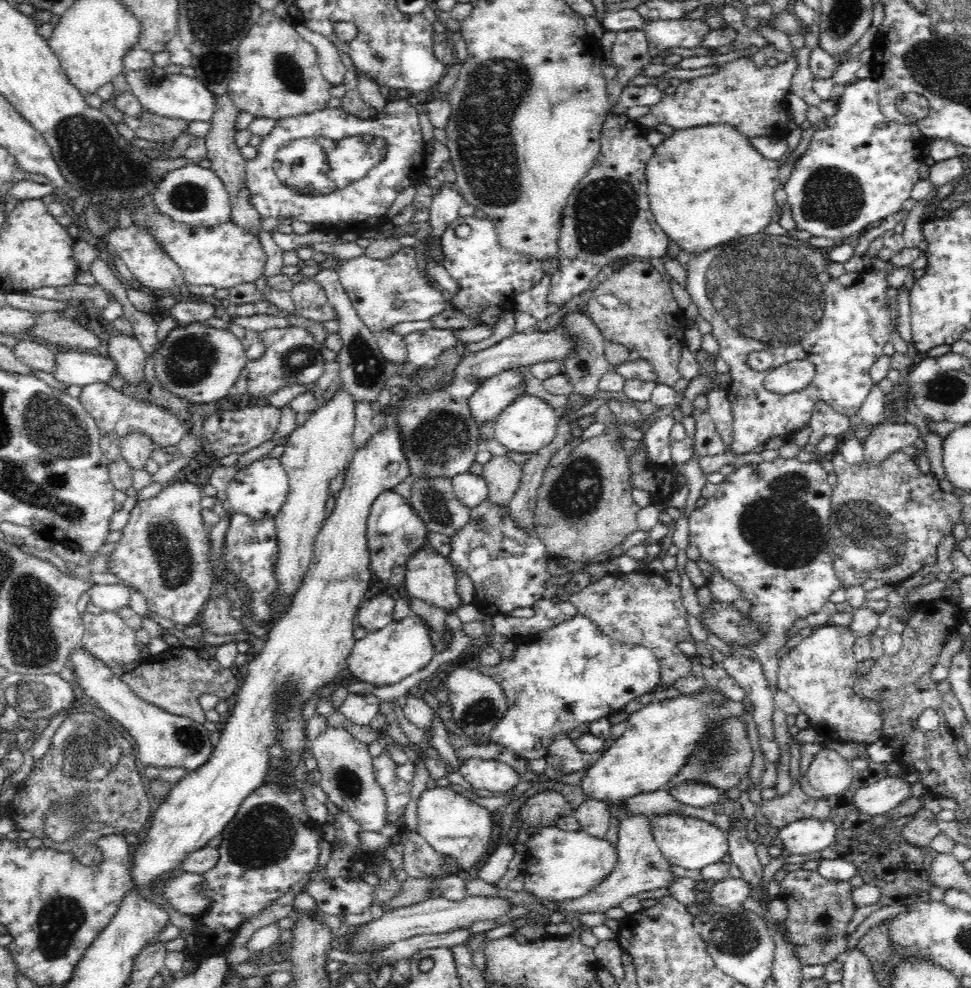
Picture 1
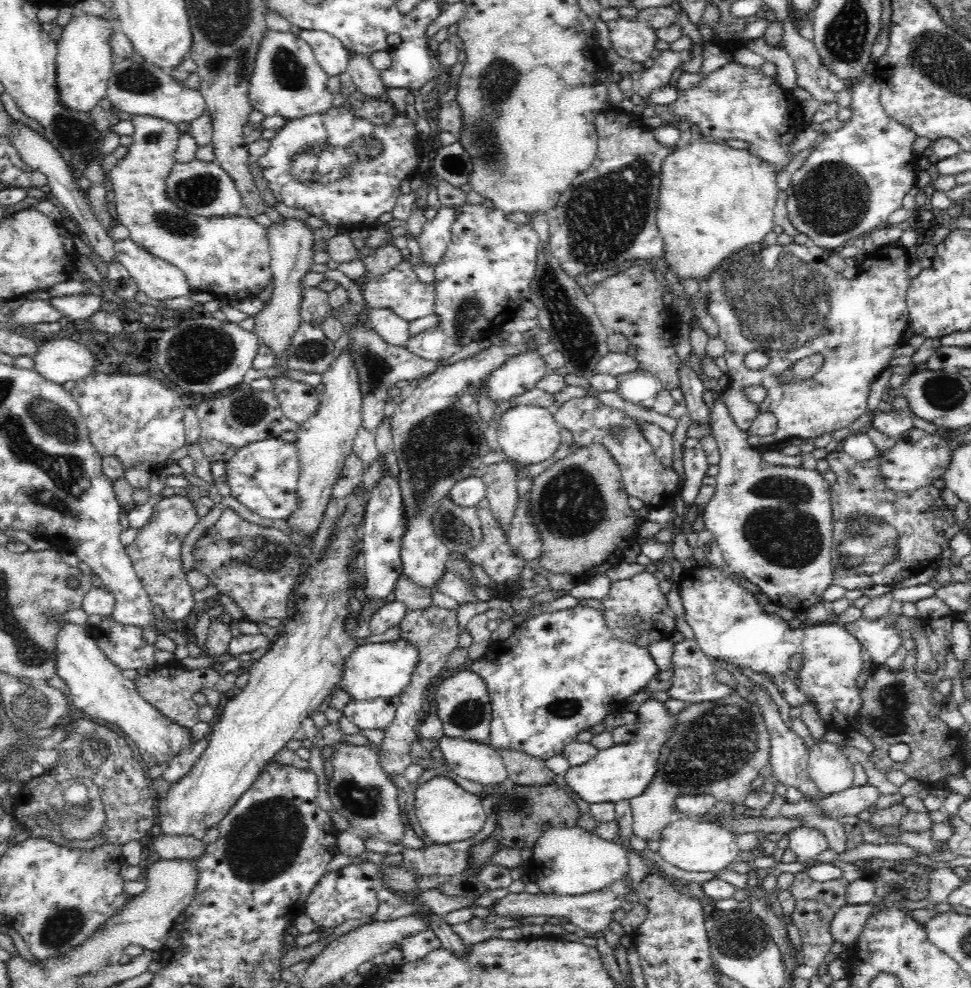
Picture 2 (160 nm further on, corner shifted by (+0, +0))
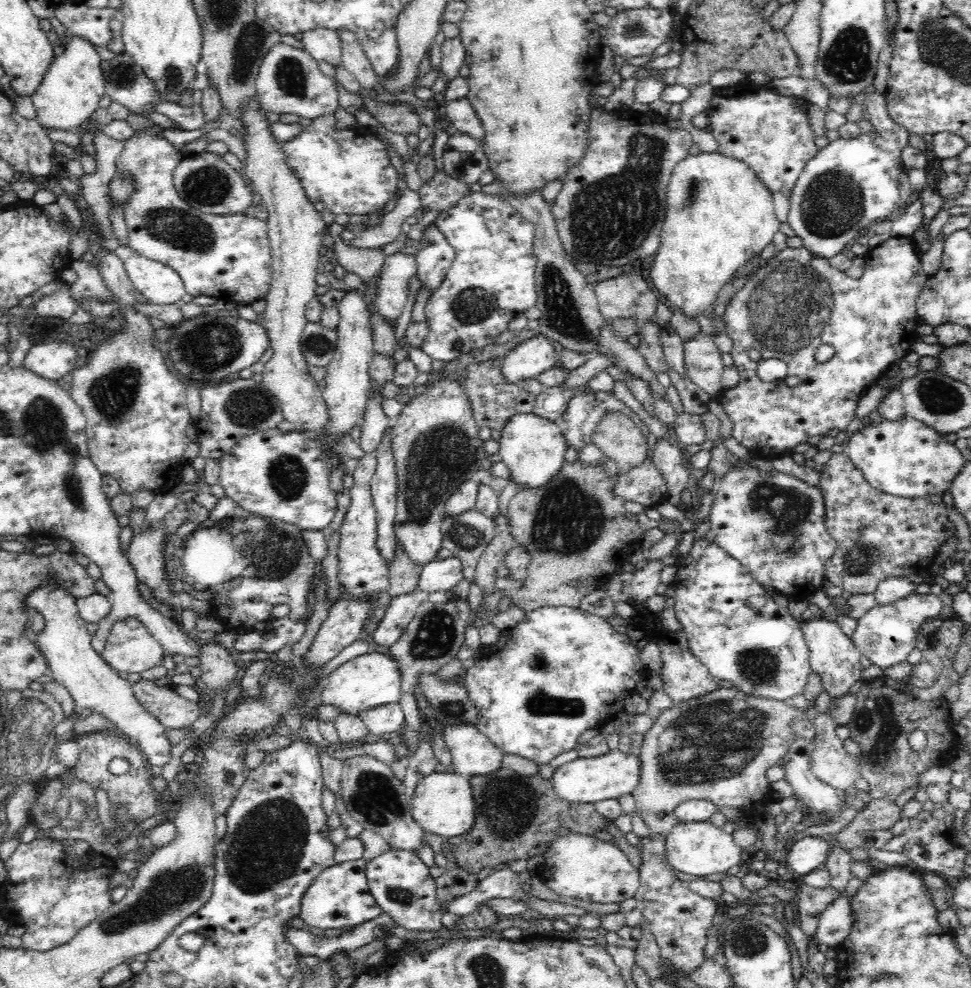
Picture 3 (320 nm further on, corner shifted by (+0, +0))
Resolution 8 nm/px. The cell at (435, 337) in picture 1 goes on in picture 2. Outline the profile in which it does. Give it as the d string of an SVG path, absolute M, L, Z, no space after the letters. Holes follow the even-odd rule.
M464 203L455 207L456 218L451 228L451 240L446 252L435 266L436 304L434 313L439 323L424 333L414 334L406 341L406 348L413 354L430 361L442 361L456 354L474 340L496 336L500 326L516 315L516 310L529 300L531 282L537 268L538 235L531 224L519 225L506 219L502 210L483 206L482 203Z

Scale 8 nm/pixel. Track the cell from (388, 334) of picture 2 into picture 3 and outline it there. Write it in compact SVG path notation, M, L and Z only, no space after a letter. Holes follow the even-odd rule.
M404 252L386 256L384 264L376 275L376 310L383 316L397 320L407 302L410 278L417 276L416 257Z

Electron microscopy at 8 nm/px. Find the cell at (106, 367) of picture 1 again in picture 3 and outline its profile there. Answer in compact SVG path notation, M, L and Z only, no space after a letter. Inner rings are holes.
M46 342L32 346L23 366L26 370L50 381L58 381L78 368L76 348L68 342Z

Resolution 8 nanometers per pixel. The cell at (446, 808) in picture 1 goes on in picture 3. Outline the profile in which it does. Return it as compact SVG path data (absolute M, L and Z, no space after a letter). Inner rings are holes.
M432 772L421 778L411 796L411 813L414 821L424 831L441 836L442 839L461 837L473 829L477 820L477 807L469 779L456 772Z

